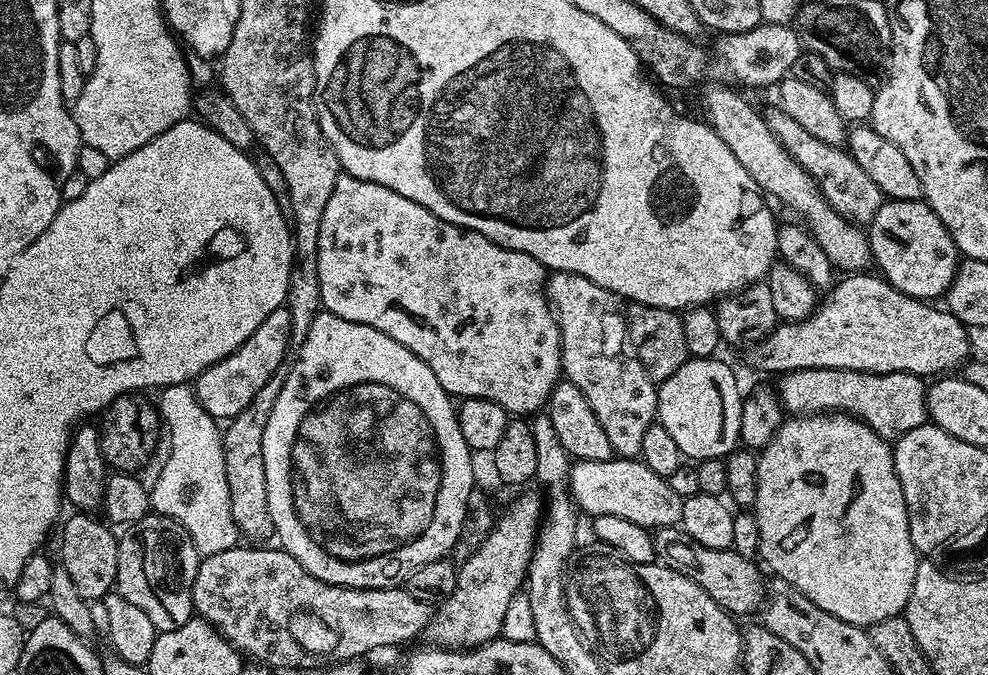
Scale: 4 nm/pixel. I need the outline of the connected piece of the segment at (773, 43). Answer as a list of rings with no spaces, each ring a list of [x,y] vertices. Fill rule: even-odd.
[[[762,22],[754,30],[726,32],[715,37],[712,52],[716,55],[716,68],[722,75],[732,75],[737,85],[748,88],[768,88],[779,85],[789,75],[799,58],[802,45],[795,27],[788,24]],[[748,87],[748,88],[747,88]]]

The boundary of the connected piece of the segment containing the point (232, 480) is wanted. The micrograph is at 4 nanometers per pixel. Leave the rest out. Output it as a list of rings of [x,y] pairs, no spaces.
[[[283,371],[274,373],[270,382],[266,382],[266,386],[262,386],[262,390],[258,390],[258,394],[254,394],[250,406],[246,406],[246,410],[242,410],[242,414],[238,414],[233,420],[227,421],[222,432],[224,457],[226,458],[226,482],[230,486],[230,494],[232,495],[234,522],[241,533],[245,537],[249,536],[252,539],[249,541],[252,542],[267,541],[264,539],[267,536],[271,537],[274,532],[270,510],[268,509],[268,499],[266,498],[266,462],[262,458],[262,434],[266,430],[266,421],[270,418],[270,410],[274,410],[274,398],[278,398],[278,390],[282,390],[284,385],[284,377]]]

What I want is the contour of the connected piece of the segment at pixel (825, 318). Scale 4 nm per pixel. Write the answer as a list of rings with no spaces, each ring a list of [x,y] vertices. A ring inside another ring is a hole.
[[[848,274],[843,277],[844,281],[837,283],[831,289],[830,295],[832,300],[828,300],[819,305],[816,311],[810,313],[804,320],[794,320],[791,322],[777,323],[774,331],[769,334],[765,340],[761,340],[759,344],[751,349],[752,364],[756,368],[761,368],[764,372],[776,372],[775,374],[783,374],[785,372],[797,372],[798,370],[810,370],[811,368],[833,368],[834,370],[858,370],[859,372],[873,372],[874,374],[890,374],[891,372],[905,372],[906,374],[914,374],[921,378],[936,378],[941,374],[951,373],[953,370],[959,369],[961,365],[969,359],[968,353],[968,336],[969,329],[965,328],[964,323],[958,318],[954,318],[954,314],[948,311],[947,307],[937,305],[932,302],[915,300],[913,296],[907,296],[899,292],[894,285],[888,283],[883,276],[879,274]]]

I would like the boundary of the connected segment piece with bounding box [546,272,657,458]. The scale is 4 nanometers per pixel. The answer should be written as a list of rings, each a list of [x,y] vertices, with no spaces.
[[[552,272],[546,280],[546,295],[560,331],[560,367],[563,375],[570,382],[574,382],[574,386],[582,390],[586,402],[590,402],[594,418],[602,422],[602,430],[606,430],[606,438],[610,438],[613,453],[620,458],[639,457],[642,434],[646,434],[648,427],[656,420],[657,385],[642,367],[620,368],[620,355],[624,352],[624,344],[626,348],[626,316],[622,308],[620,312],[621,301],[616,293],[573,272]]]

